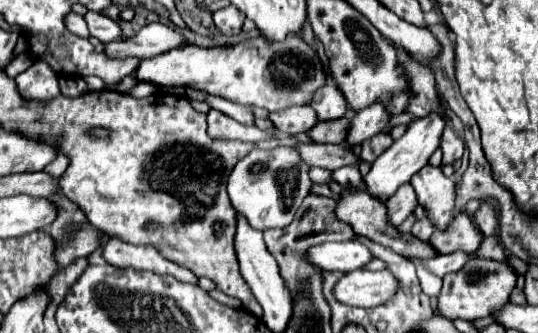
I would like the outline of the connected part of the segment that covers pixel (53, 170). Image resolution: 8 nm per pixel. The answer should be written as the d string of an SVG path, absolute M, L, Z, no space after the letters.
M58 155L52 163L48 163L48 167L44 167L44 171L48 171L48 175L62 175L66 167L68 167L68 159L64 159L64 155Z

